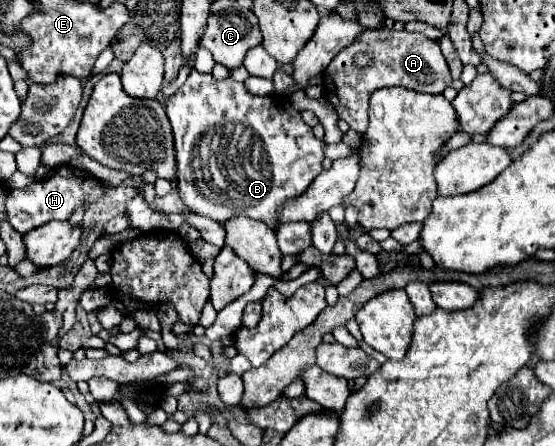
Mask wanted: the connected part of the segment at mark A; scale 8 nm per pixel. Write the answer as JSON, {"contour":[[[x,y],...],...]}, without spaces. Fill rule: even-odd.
{"contour":[[[388,27],[360,33],[352,45],[342,49],[330,61],[330,65],[324,71],[326,99],[334,105],[338,117],[344,119],[350,125],[350,129],[362,135],[368,129],[368,99],[376,89],[400,85],[412,91],[434,95],[434,93],[442,93],[450,83],[452,83],[452,77],[448,75],[448,65],[444,63],[444,57],[440,53],[440,45],[436,39],[430,39],[422,33],[392,31]],[[358,51],[368,51],[374,55],[372,67],[366,67],[364,71],[356,71],[356,67],[352,67],[352,57]]]}

